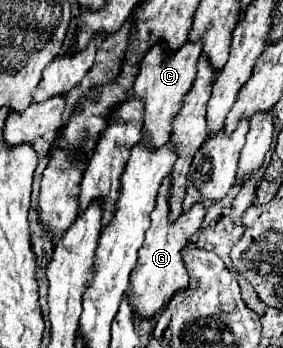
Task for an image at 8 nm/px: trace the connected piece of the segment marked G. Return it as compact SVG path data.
M168 176L164 184L160 186L156 210L152 212L152 224L146 230L146 240L138 252L138 264L134 272L130 274L130 288L126 290L128 304L132 312L136 312L140 318L152 318L164 310L164 306L170 302L170 298L188 288L188 272L182 260L182 250L190 244L194 232L200 228L206 208L192 208L188 214L182 214L176 224L168 224Z

